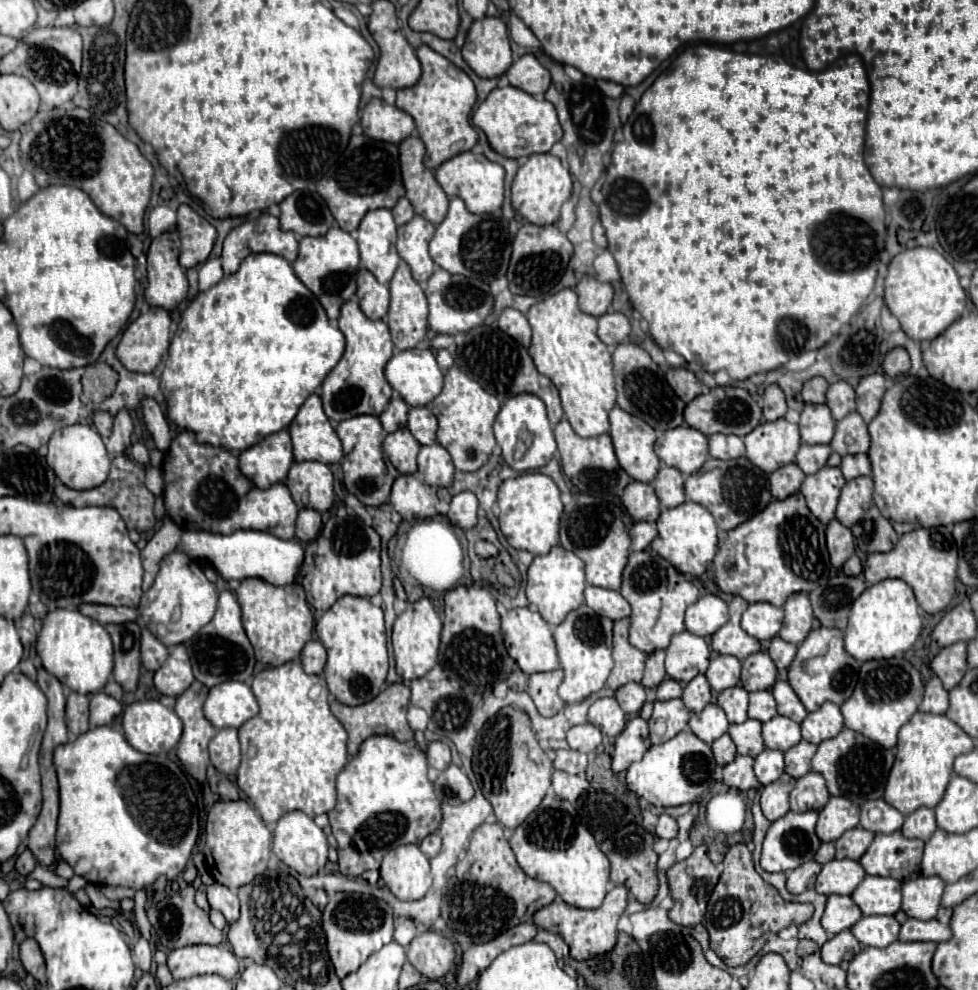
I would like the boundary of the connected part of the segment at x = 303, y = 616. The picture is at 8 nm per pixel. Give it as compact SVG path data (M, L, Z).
M246 578L236 590L242 608L242 624L254 648L256 660L268 666L282 666L296 658L304 644L312 638L314 618L306 602L306 594L298 584L272 586L260 578Z

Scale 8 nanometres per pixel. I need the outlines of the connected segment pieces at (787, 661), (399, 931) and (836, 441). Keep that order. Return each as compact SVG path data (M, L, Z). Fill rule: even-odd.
M776 636L776 638L772 640L772 644L770 644L770 658L774 660L774 664L778 666L778 670L780 670L782 674L784 674L786 668L792 664L794 656L796 656L796 646L794 646L794 644L782 640L780 636Z
M404 920L404 922L396 928L396 932L394 932L394 940L406 948L416 934L418 934L418 928L416 928L414 920Z
M850 412L846 418L836 422L836 434L834 434L830 446L840 456L868 452L870 436L868 436L866 422L860 418L858 412Z

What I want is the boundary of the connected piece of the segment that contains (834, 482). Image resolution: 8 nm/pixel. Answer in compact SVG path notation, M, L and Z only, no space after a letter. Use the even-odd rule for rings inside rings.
M824 466L816 474L806 476L806 480L802 482L800 492L806 498L806 506L822 524L828 524L834 518L836 502L844 482L846 480L840 468L830 468L830 466Z

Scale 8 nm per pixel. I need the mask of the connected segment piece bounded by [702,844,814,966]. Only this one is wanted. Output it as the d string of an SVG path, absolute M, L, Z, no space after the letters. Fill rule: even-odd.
M734 844L728 848L724 856L724 870L710 896L704 926L710 934L710 948L724 960L726 966L744 966L752 956L756 956L770 934L778 934L782 928L790 924L804 924L814 906L800 902L786 902L774 886L762 880L762 876L754 870L754 862L750 858L750 850L746 844Z

